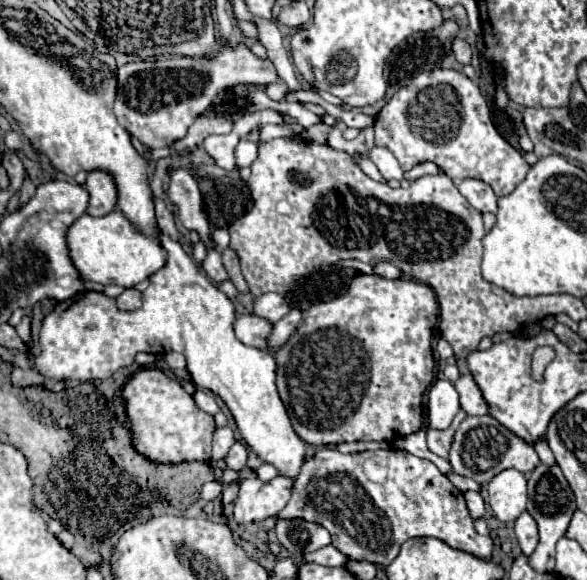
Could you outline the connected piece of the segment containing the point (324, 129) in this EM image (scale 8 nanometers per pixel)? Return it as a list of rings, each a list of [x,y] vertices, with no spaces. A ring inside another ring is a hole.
[[[319,122],[317,126],[311,126],[309,128],[309,140],[313,144],[325,144],[327,142],[327,134],[329,134],[329,128],[336,127],[336,124],[327,126],[325,122]]]

